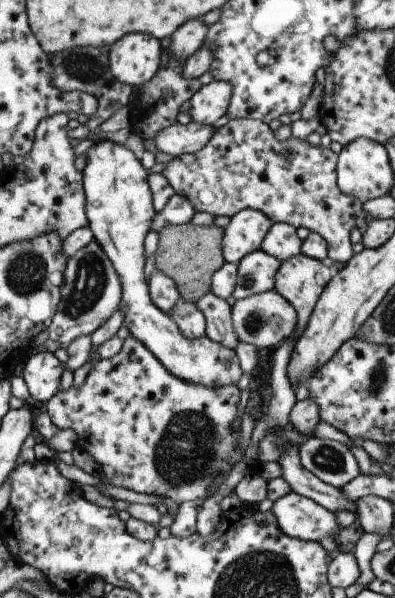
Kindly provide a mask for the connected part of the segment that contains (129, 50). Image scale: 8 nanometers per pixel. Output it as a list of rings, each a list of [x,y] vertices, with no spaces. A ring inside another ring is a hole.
[[[126,34],[109,46],[107,59],[111,75],[136,88],[160,66],[161,44],[148,34]]]

